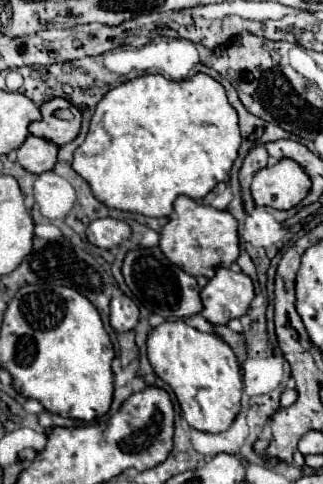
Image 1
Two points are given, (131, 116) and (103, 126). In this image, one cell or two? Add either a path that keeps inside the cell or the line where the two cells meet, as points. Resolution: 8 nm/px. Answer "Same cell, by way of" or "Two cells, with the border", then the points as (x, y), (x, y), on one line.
Same cell, by way of (114, 113)

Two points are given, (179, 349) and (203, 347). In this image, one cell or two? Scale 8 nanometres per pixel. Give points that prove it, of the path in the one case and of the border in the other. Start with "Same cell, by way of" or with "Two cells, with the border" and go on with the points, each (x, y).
Same cell, by way of (191, 349)

